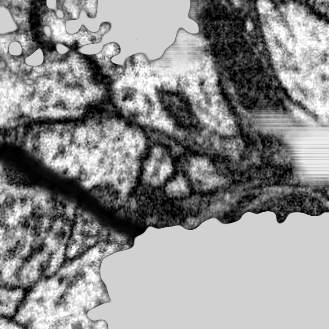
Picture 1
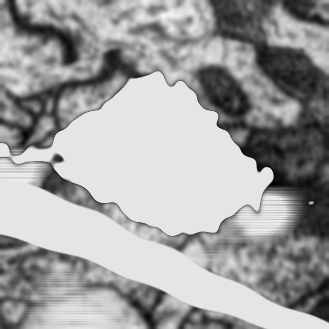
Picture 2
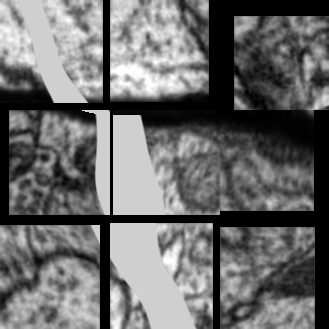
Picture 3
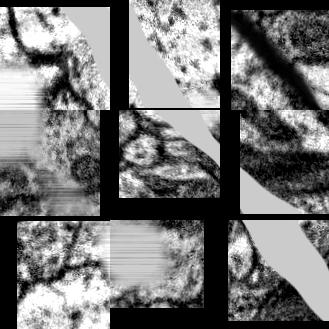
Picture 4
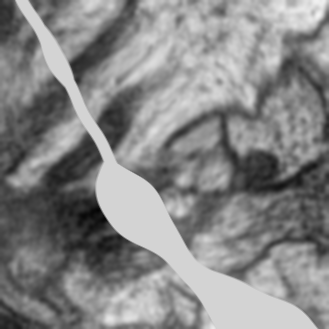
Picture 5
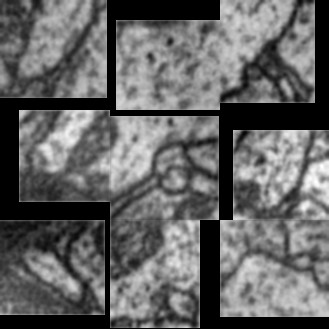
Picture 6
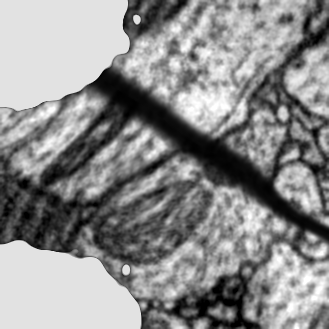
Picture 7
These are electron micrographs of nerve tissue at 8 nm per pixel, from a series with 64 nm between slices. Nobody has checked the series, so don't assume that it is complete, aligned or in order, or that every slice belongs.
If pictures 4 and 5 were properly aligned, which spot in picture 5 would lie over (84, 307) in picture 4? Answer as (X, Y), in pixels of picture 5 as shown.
(284, 278)

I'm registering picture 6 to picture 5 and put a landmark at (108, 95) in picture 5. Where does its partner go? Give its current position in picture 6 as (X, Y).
(101, 84)

